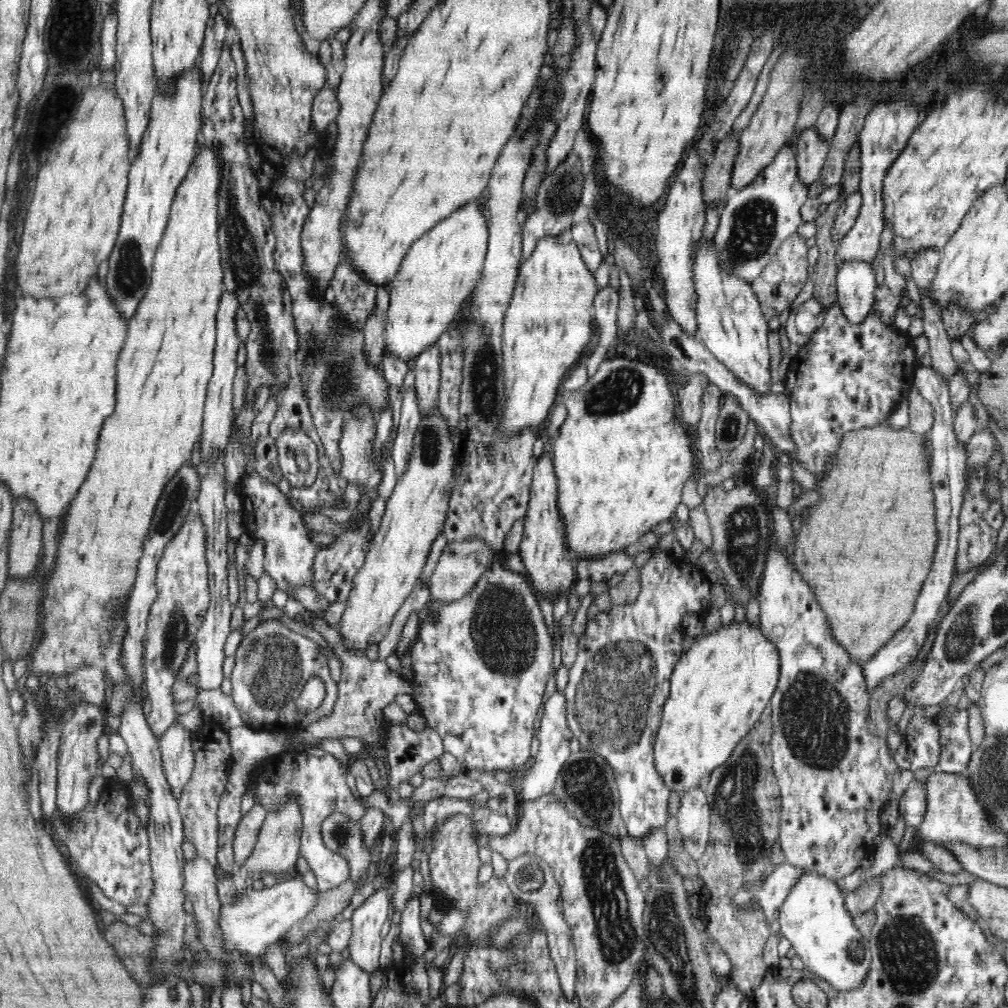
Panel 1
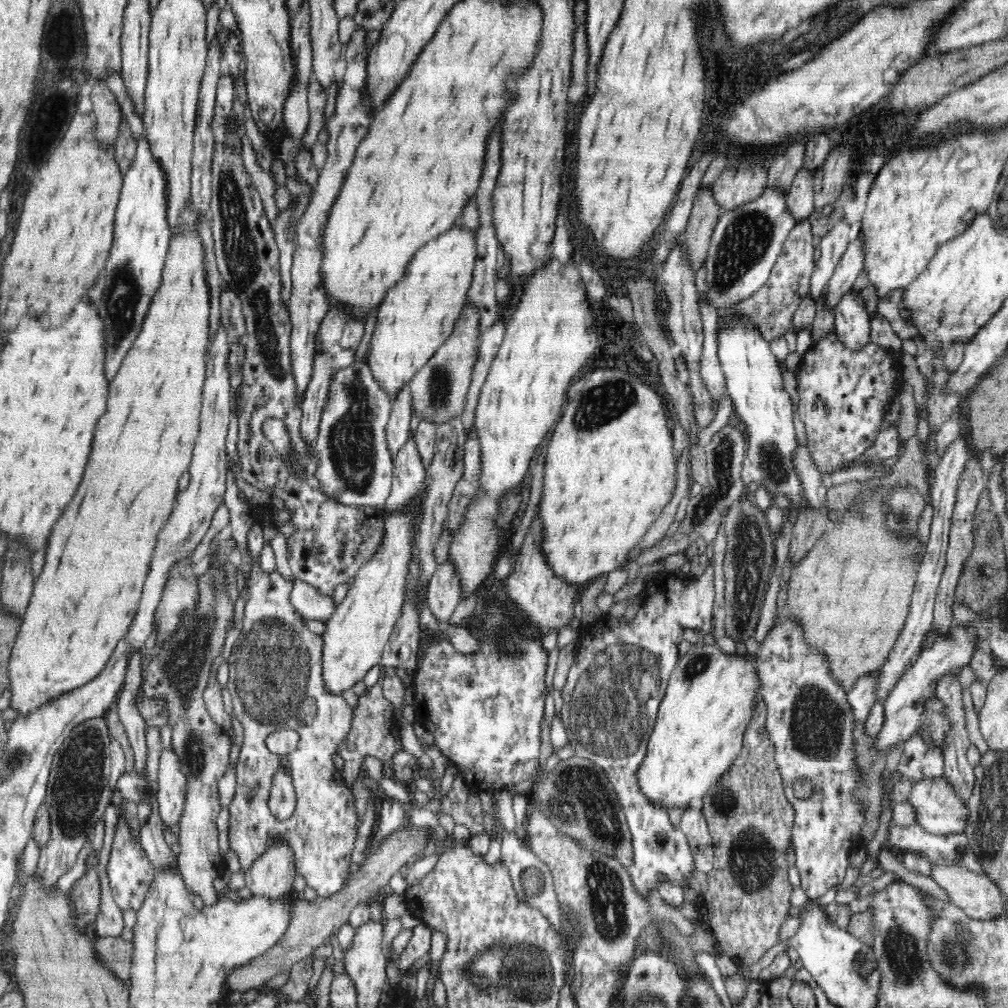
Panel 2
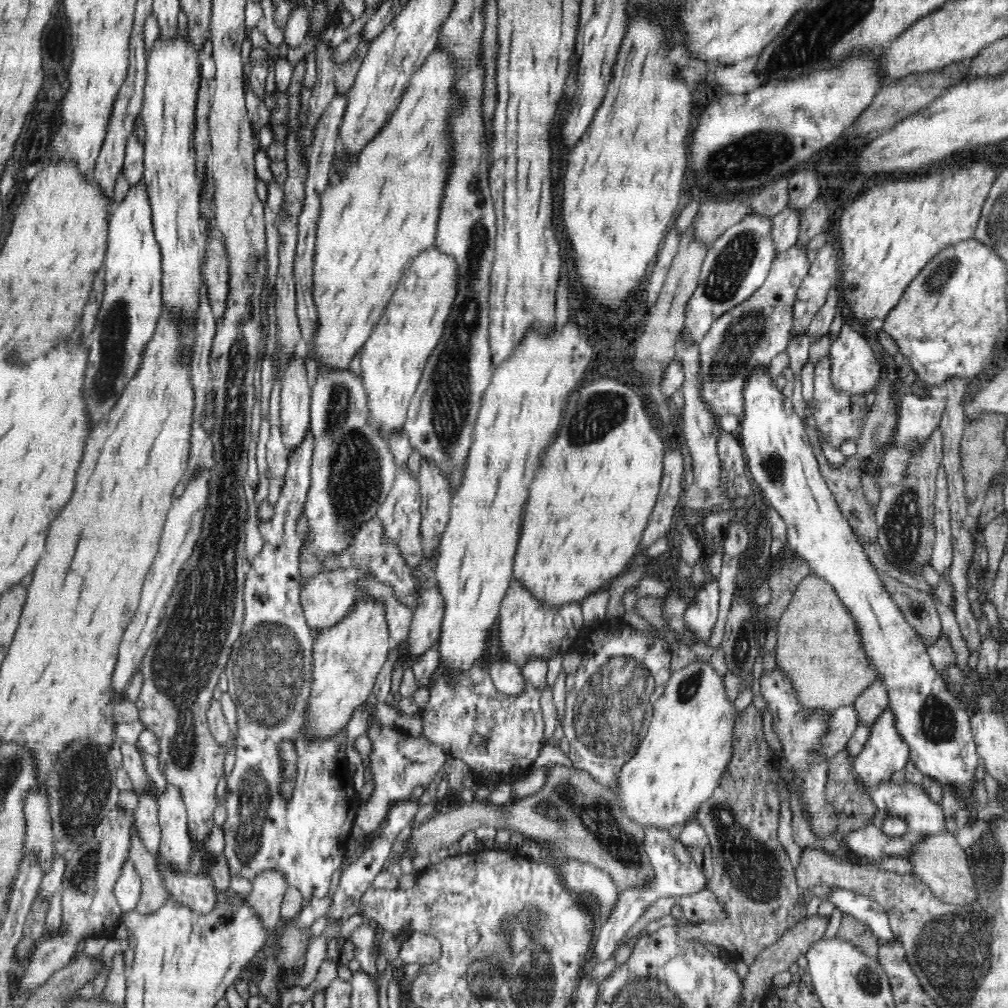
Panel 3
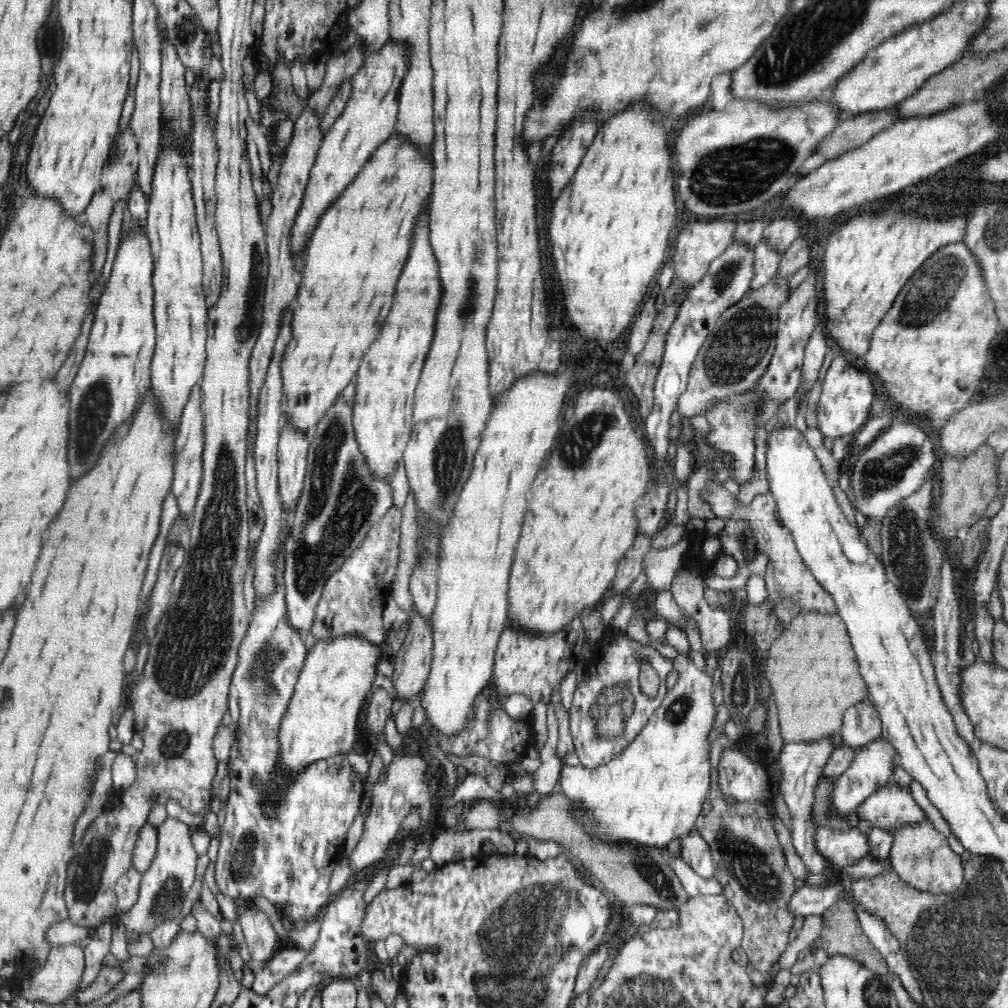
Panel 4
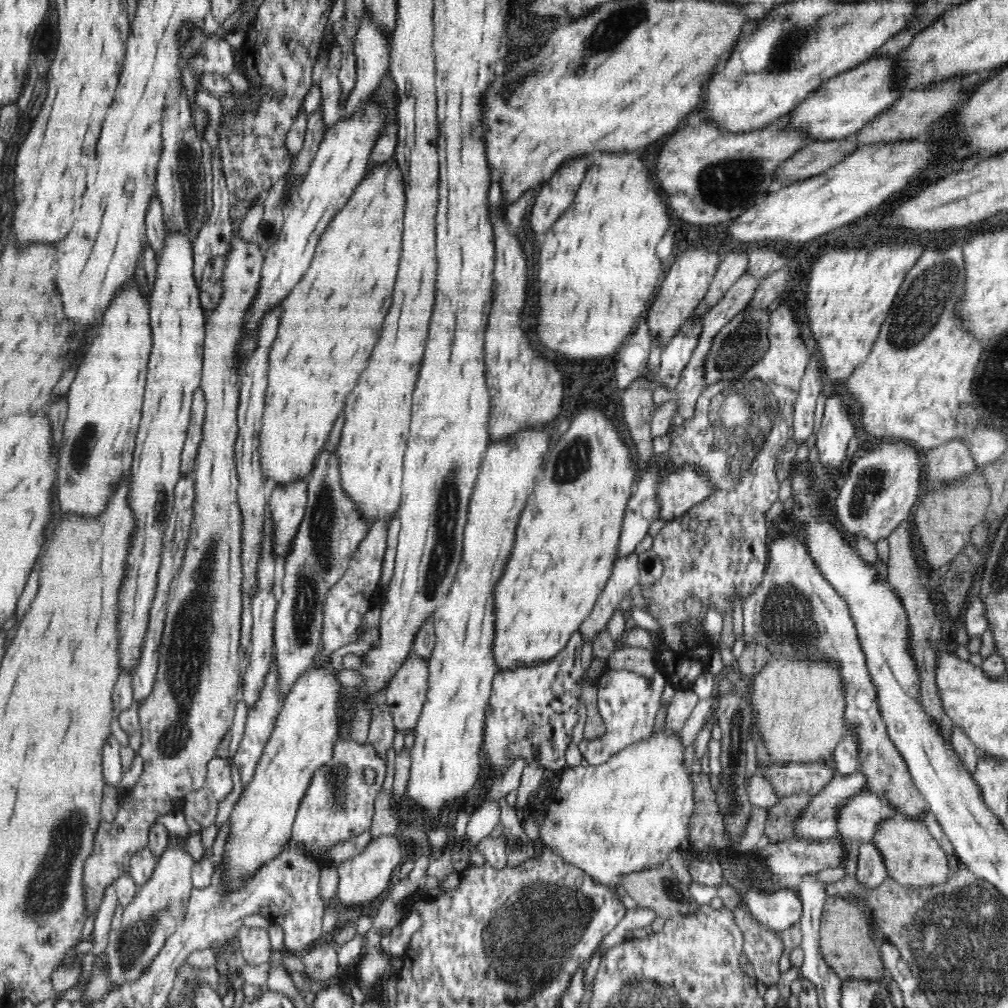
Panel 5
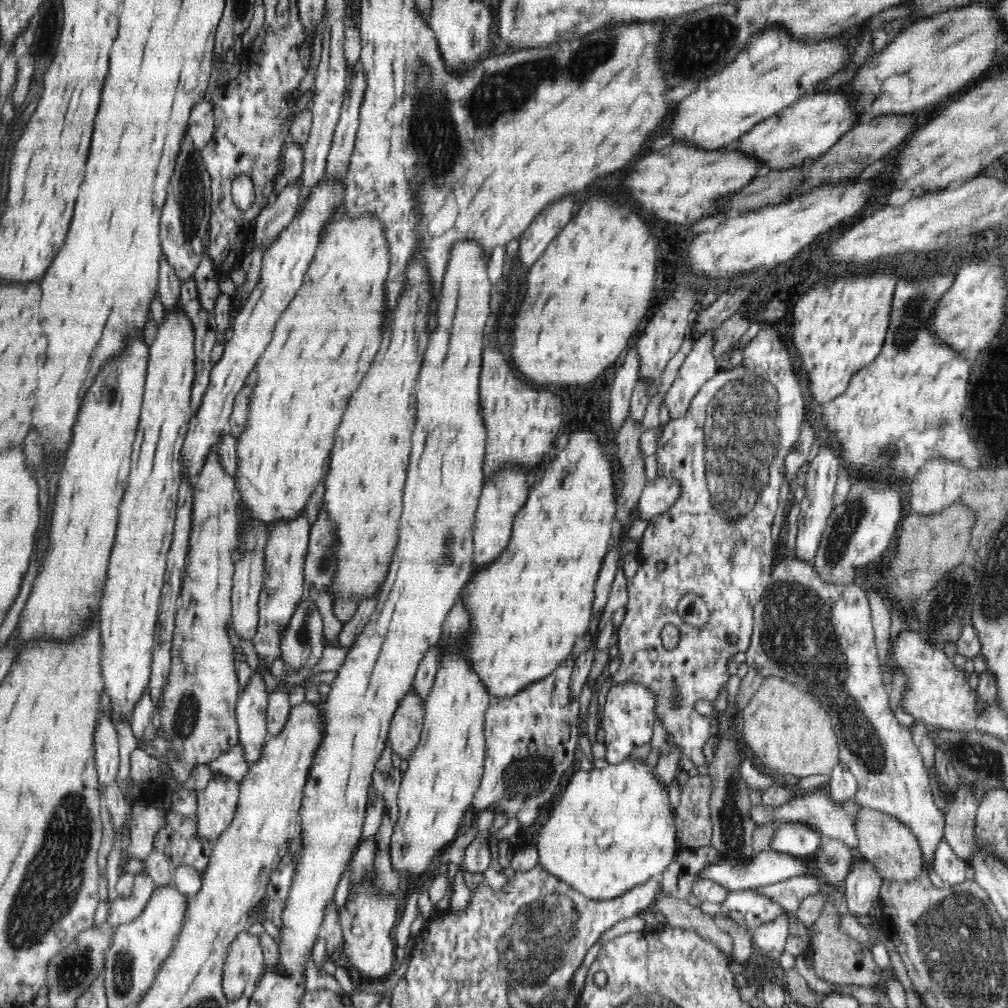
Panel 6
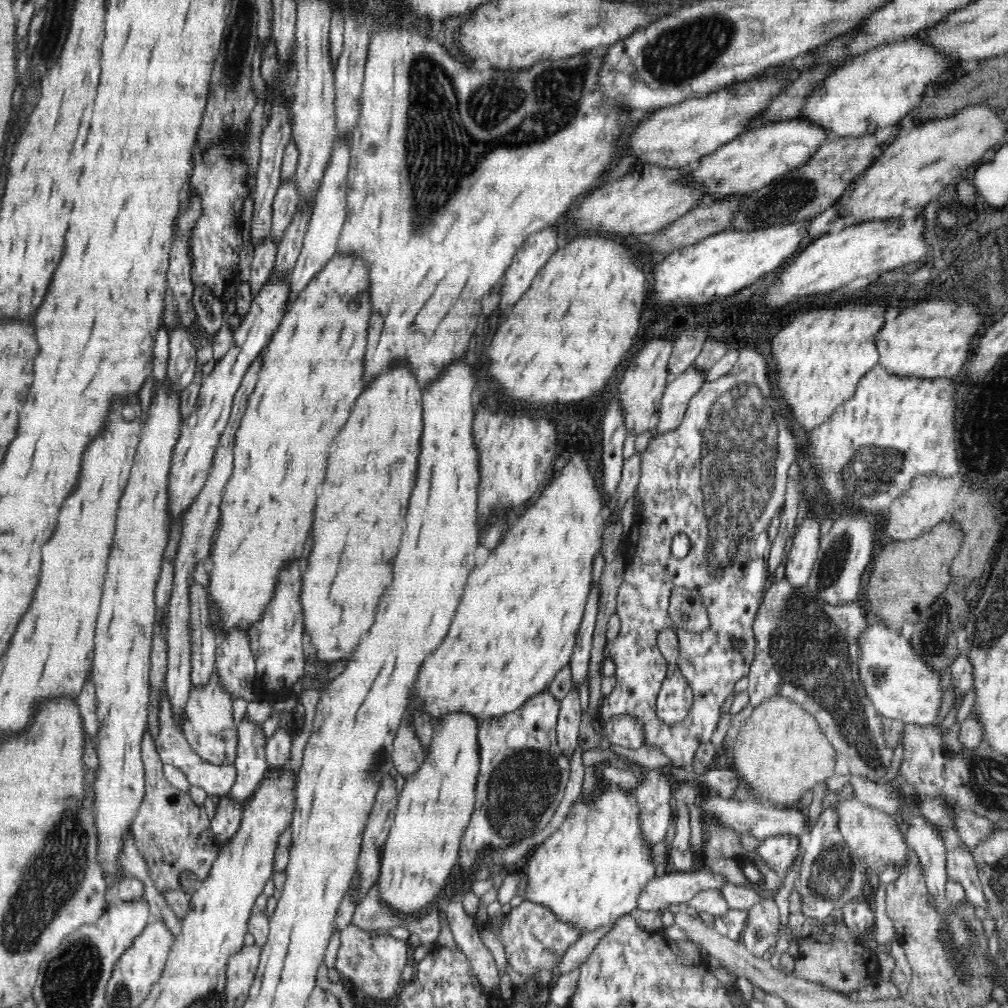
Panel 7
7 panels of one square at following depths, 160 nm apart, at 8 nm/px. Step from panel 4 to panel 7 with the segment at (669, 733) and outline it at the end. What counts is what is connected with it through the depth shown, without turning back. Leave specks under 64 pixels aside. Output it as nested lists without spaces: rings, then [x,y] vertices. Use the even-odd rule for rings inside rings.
[[[606,782],[600,789],[600,795],[589,803],[579,798],[573,802],[562,825],[535,847],[530,860],[526,862],[527,889],[524,901],[540,903],[552,909],[562,923],[572,923],[580,931],[580,936],[637,909],[640,891],[659,875],[660,867],[656,868],[652,863],[652,846],[642,837],[636,798],[635,794]]]

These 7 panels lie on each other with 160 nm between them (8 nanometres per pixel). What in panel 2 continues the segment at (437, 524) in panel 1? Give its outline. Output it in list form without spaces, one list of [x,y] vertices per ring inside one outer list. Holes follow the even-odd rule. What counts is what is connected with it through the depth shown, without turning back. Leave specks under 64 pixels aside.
[[[400,510],[398,514],[384,513],[383,541],[376,554],[360,567],[356,576],[350,582],[350,588],[341,603],[335,606],[335,611],[325,623],[326,630],[322,635],[322,679],[324,679],[324,690],[331,695],[340,695],[343,690],[354,686],[355,682],[364,678],[370,668],[381,662],[384,647],[392,632],[396,621],[400,618],[404,598],[404,586],[408,576],[408,566],[416,553],[414,542],[416,542],[415,520],[411,510]]]

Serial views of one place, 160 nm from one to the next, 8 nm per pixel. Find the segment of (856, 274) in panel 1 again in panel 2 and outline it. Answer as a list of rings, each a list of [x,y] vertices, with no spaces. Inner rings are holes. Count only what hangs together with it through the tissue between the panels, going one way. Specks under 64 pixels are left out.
[[[848,292],[835,306],[834,332],[846,349],[858,352],[870,340],[870,317],[862,296]]]

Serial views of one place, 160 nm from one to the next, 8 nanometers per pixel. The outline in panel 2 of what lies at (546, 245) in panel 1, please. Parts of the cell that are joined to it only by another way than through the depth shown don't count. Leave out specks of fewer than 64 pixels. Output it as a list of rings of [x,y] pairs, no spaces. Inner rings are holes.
[[[552,256],[552,258],[541,269],[532,273],[531,278],[525,282],[526,286],[524,286],[524,294],[521,294],[519,303],[515,306],[515,309],[512,310],[511,317],[505,326],[506,331],[503,335],[503,341],[499,347],[499,351],[493,359],[487,378],[481,387],[474,415],[474,426],[476,427],[476,431],[478,431],[480,451],[482,451],[482,458],[480,458],[482,459],[482,472],[480,472],[480,480],[478,480],[480,481],[479,492],[477,493],[475,500],[467,507],[465,522],[461,525],[460,529],[454,532],[453,542],[451,543],[448,557],[448,560],[451,560],[451,564],[456,567],[456,571],[458,571],[458,575],[460,575],[460,583],[462,583],[462,599],[469,596],[470,592],[474,592],[476,589],[479,591],[484,590],[484,584],[486,584],[488,578],[491,577],[494,564],[496,564],[498,556],[502,554],[502,549],[504,549],[504,547],[502,547],[502,539],[505,539],[505,537],[504,534],[499,532],[498,525],[496,525],[496,516],[500,514],[500,502],[502,502],[502,498],[504,498],[506,494],[510,494],[510,492],[514,492],[516,488],[522,487],[523,478],[532,469],[539,452],[540,444],[544,442],[544,438],[546,438],[546,434],[552,430],[552,426],[560,420],[563,412],[562,404],[564,404],[564,400],[566,400],[566,392],[571,386],[570,382],[572,382],[574,374],[578,374],[578,372],[582,370],[582,366],[586,364],[586,360],[588,360],[590,356],[593,356],[598,347],[598,334],[596,333],[593,314],[588,308],[590,304],[586,299],[587,293],[584,292],[584,288],[580,286],[580,282],[583,282],[583,280],[578,264],[570,259],[563,272],[560,272],[560,266],[562,266],[560,261]]]

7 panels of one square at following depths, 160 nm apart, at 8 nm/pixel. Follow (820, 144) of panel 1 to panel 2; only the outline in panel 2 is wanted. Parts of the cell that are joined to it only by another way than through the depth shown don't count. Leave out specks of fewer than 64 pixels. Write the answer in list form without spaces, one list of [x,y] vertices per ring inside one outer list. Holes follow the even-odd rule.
[[[804,166],[793,178],[790,188],[787,190],[786,207],[790,215],[796,219],[796,225],[804,219],[808,219],[814,210],[814,176],[804,169]]]

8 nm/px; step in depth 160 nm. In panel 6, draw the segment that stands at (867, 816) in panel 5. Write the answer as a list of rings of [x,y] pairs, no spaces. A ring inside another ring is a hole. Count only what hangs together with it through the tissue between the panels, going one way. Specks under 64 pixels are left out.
[[[826,790],[814,791],[809,795],[796,797],[790,800],[788,804],[780,804],[779,806],[765,806],[765,804],[755,805],[750,810],[750,817],[754,819],[754,823],[760,825],[778,825],[780,823],[800,822],[810,825],[812,829],[816,829],[818,833],[825,837],[835,838],[843,842],[848,848],[856,851],[858,839],[856,839],[856,812],[861,806],[850,799],[843,803],[834,803],[830,799],[830,795]]]

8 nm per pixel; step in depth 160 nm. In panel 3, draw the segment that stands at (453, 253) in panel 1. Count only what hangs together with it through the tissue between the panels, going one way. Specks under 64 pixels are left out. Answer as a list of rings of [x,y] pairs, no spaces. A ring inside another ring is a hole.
[[[435,247],[426,248],[420,252],[412,261],[412,264],[405,270],[402,278],[398,282],[397,290],[390,297],[390,302],[386,305],[380,322],[372,330],[368,342],[364,344],[364,350],[361,352],[361,375],[362,384],[366,389],[368,397],[368,409],[370,409],[370,418],[368,423],[382,433],[386,440],[389,440],[389,433],[404,429],[404,423],[407,419],[407,410],[412,400],[412,395],[420,382],[425,364],[438,346],[440,338],[446,326],[446,320],[450,316],[452,304],[458,291],[458,263],[456,259],[450,256],[441,256]]]

